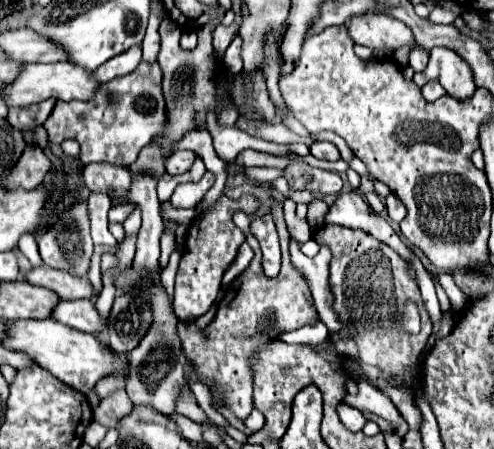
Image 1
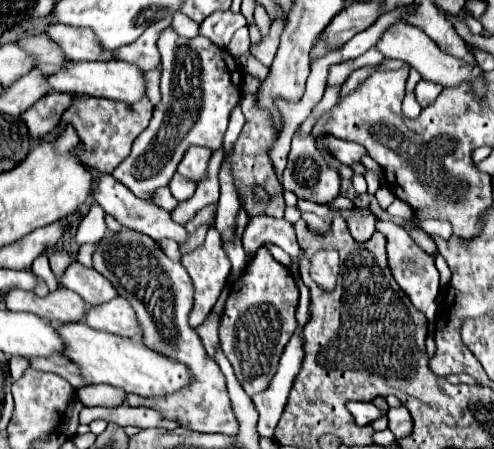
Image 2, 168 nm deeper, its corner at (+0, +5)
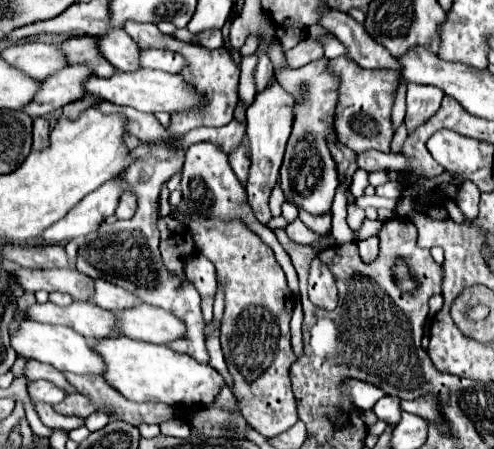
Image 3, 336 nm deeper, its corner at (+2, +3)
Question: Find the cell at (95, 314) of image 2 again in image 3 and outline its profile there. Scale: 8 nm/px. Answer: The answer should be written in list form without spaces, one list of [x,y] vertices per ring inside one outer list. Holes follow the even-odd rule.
[[[150,304],[120,310],[114,316],[118,318],[118,334],[132,340],[166,344],[184,336],[184,324],[174,314]]]

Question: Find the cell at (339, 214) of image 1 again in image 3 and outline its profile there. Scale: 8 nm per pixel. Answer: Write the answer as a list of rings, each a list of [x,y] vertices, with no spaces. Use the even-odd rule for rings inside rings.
[[[376,236],[366,238],[366,240],[358,240],[356,244],[358,244],[358,250],[360,250],[362,260],[372,262],[378,256],[378,238]]]

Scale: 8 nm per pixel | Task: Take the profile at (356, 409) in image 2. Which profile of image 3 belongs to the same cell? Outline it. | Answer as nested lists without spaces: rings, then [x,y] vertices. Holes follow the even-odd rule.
[[[384,396],[374,404],[372,412],[378,416],[378,420],[384,420],[386,424],[398,424],[398,418],[400,418],[400,412],[402,412],[398,402],[400,400],[394,398],[394,396]]]

